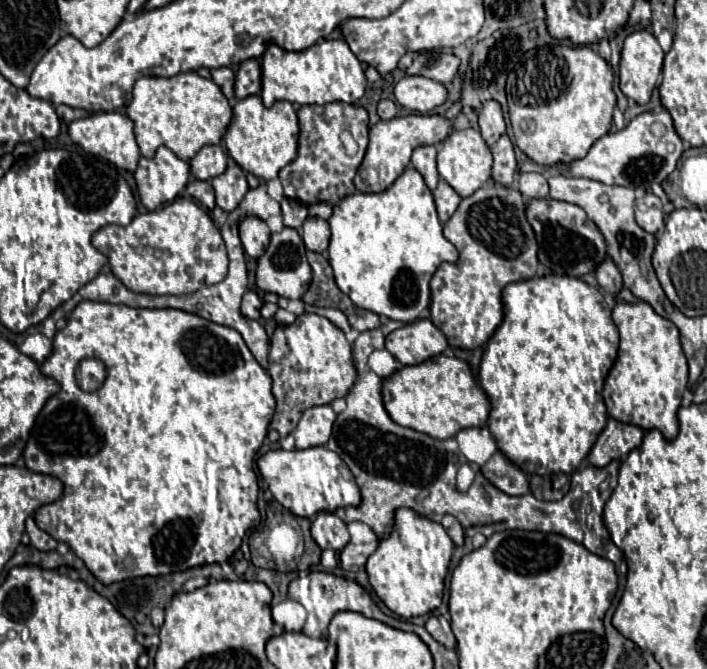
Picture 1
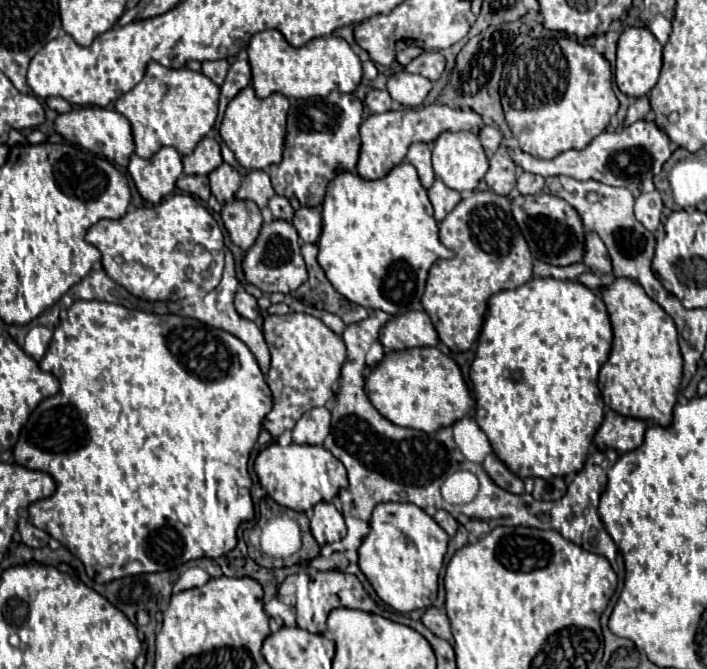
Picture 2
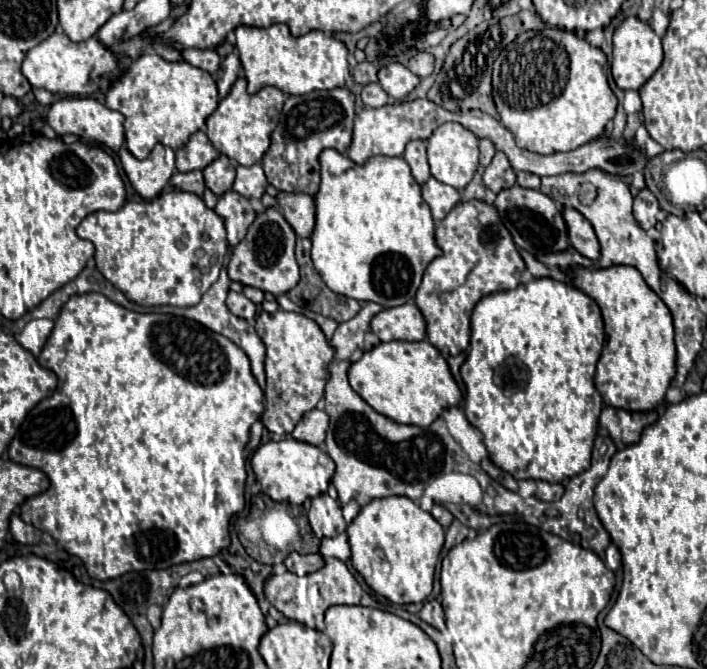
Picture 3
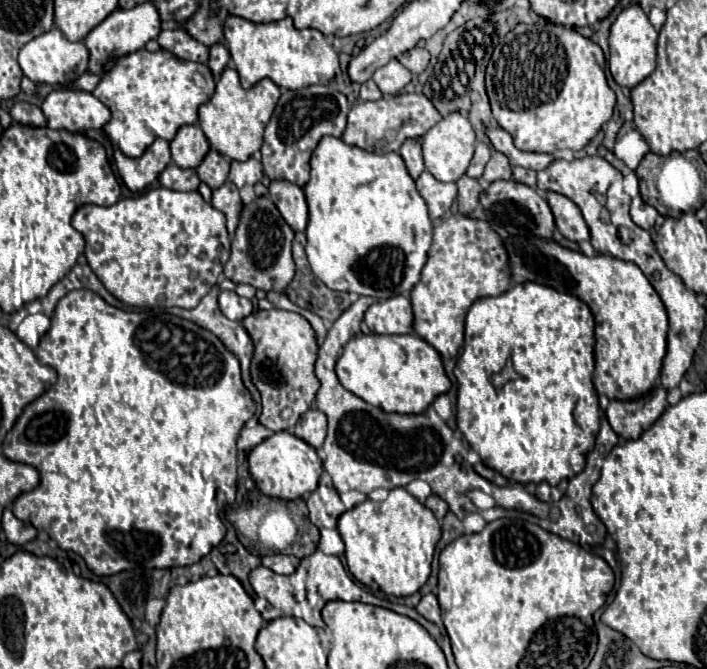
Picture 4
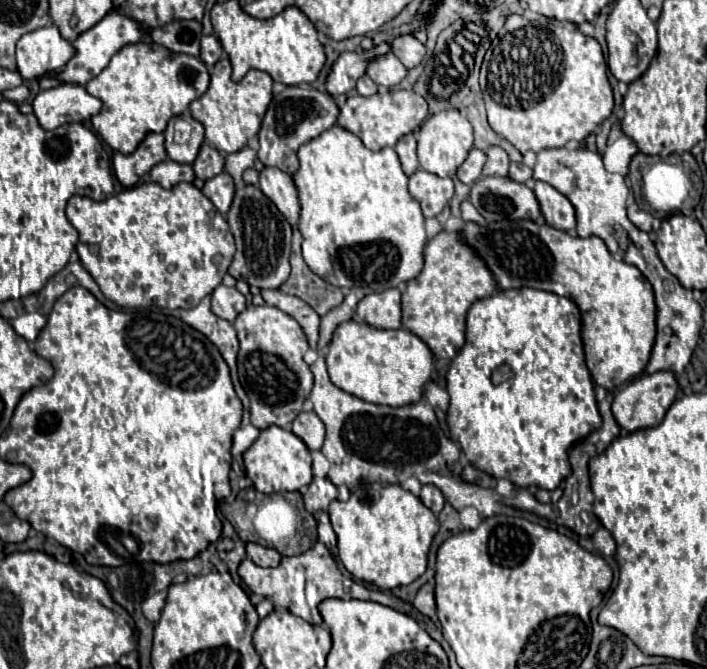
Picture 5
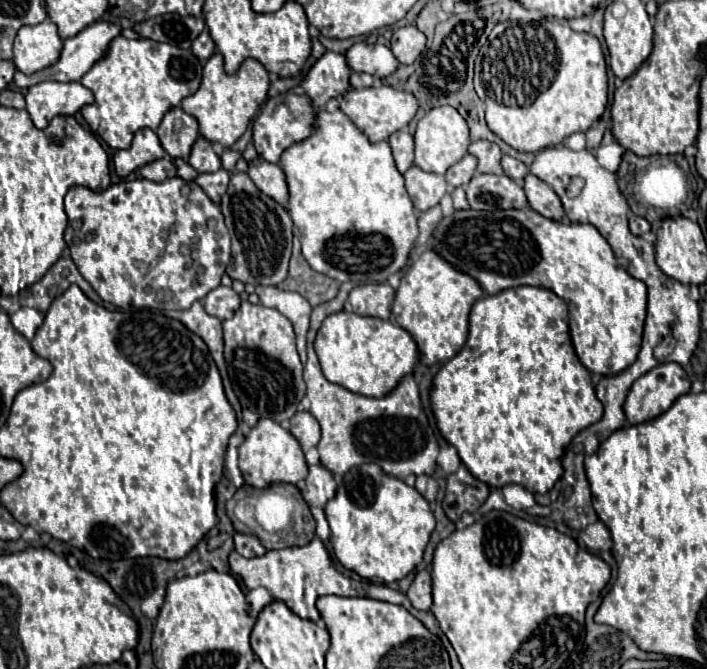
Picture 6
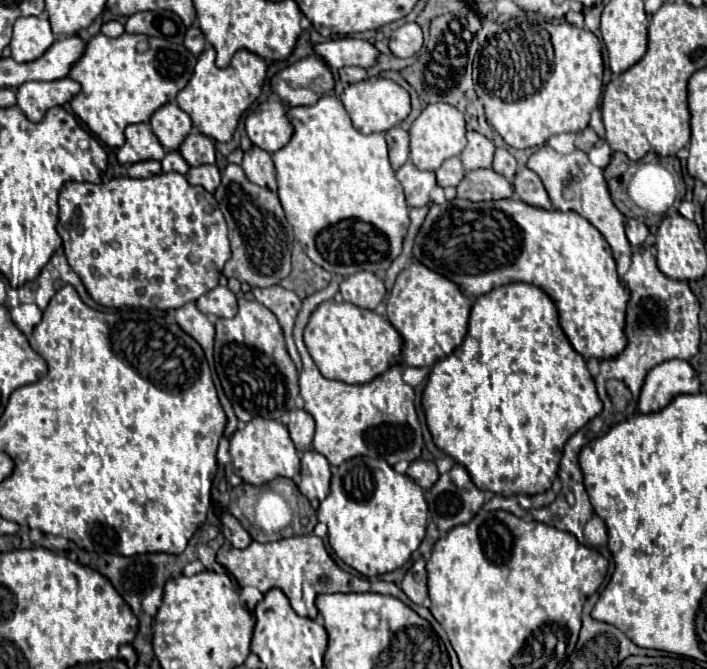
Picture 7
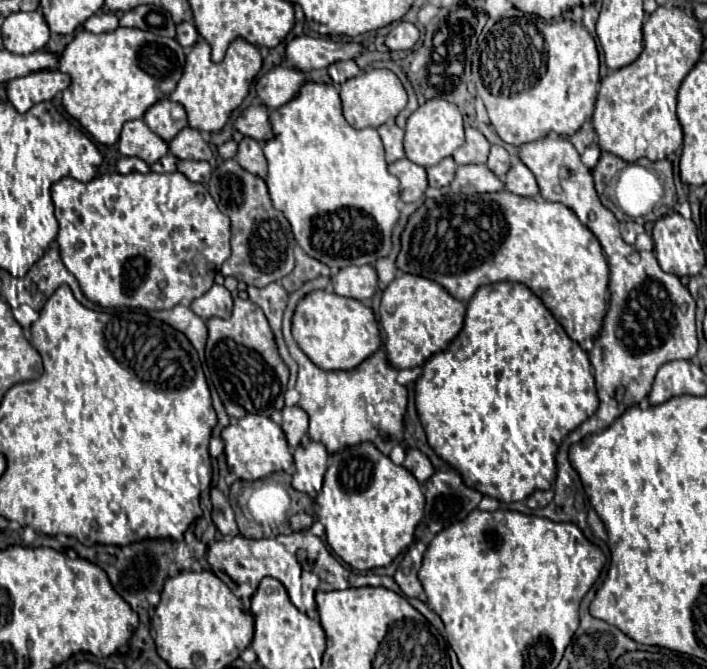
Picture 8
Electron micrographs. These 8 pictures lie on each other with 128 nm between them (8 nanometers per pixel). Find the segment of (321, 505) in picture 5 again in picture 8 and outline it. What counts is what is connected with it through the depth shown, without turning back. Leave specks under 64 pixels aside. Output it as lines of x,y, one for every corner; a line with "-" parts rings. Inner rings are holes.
304,440
294,450
294,466
296,474
292,478
292,488
314,498
322,490
324,474
328,468
328,454
324,446
320,446
320,442

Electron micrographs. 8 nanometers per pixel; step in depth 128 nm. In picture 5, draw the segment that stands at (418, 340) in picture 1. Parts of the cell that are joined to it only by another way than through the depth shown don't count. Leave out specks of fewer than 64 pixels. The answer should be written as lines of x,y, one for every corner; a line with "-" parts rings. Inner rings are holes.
398,288
368,294
360,300
356,316
378,330
398,330
402,326
402,294

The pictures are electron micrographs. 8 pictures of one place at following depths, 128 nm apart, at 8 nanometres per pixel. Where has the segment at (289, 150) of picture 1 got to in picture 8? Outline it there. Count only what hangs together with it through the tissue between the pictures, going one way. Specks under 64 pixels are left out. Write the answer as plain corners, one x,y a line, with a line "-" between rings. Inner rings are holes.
200,38
188,52
188,62
184,66
184,74
176,86
176,90
170,94
170,100
182,104
188,114
188,122
196,130
206,132
220,132
230,114
242,104
242,100
248,96
250,86
256,78
256,74
262,68
262,56
260,50
246,40
238,38
230,44
226,58
220,64
214,64
210,60
210,46

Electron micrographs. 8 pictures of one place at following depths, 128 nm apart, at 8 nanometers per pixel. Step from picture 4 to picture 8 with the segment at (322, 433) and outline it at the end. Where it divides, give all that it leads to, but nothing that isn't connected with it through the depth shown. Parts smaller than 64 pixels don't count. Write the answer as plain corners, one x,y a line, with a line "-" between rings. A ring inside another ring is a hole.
300,406
284,408
282,410
282,430
286,434
290,448
296,448
302,442
302,438
308,434
308,414
300,410

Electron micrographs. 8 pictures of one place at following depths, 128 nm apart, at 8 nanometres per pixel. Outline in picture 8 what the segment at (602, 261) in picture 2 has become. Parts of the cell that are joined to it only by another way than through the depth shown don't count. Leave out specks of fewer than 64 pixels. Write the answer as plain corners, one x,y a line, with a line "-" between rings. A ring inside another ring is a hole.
514,164
508,174
506,174
506,188
518,196
526,196
526,198
538,198
540,196
540,188
536,184
534,174
522,164

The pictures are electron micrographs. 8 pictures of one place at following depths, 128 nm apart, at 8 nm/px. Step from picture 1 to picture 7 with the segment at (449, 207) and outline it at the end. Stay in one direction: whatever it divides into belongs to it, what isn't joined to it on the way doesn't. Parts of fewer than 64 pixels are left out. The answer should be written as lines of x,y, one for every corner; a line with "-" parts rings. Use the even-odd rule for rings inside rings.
406,162
398,172
396,178
402,182
404,186
404,194
406,194
406,202
410,208
418,208
418,206
428,206
430,200
430,192
432,188
436,188
436,174
434,172
424,172
418,170
412,162

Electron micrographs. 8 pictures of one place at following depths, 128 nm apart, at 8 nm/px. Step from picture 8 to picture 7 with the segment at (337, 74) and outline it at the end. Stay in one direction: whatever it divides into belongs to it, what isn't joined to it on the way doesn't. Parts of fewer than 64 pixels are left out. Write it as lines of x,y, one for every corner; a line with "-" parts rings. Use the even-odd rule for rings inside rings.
342,68
338,70
338,74
340,74
342,84
356,84
356,82
362,82
368,78
364,68

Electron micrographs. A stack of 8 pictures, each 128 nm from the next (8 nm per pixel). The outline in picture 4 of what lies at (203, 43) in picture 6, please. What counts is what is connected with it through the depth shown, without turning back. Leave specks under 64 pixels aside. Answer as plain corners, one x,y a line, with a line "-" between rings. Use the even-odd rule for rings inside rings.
212,46
210,48
210,60
208,60
208,68
212,70
214,78
220,78
222,72
226,70
230,62
230,52
226,46

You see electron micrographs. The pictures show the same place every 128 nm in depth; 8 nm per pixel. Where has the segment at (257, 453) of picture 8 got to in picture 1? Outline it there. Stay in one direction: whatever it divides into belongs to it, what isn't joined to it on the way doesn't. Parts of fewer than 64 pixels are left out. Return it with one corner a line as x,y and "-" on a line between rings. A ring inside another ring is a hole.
314,446
306,450
272,450
258,458
258,470
264,472
264,482
268,484
274,498
292,514
312,520
318,512
336,512
346,506
360,506
360,488
342,462
342,458
328,450
326,446

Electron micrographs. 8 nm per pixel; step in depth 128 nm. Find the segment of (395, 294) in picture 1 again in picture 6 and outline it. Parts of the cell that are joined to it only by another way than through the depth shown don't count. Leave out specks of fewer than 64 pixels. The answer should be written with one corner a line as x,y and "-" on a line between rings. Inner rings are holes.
320,110
318,112
318,132
312,134
310,138
290,146
284,154
282,154
282,170
286,172
286,180
288,180
288,190
290,190
290,216
294,220
294,228
296,228
296,234
302,242
302,254
306,258
306,262
310,264
312,270
320,272
320,274
326,274
338,282
356,282
356,284
382,284
386,282
392,274
398,274
406,262
408,262
408,256
410,256
410,250
418,238
418,214
416,214
416,208
412,204
412,200
408,198
408,192
404,188
404,176
398,172
396,164
394,164
394,158
392,158
392,150
390,150
390,144
388,142
378,142
378,144
370,144
368,138
364,138
364,134
360,134
360,130
350,122
350,118
336,110
336,112
324,112

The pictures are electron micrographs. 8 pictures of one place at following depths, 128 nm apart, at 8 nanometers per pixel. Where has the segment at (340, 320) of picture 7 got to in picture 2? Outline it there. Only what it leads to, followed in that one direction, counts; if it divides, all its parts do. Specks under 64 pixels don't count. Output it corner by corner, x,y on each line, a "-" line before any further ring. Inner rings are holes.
438,348
388,352
384,360
368,372
366,394
374,408
392,424
422,430
428,434
470,416
476,406
458,364

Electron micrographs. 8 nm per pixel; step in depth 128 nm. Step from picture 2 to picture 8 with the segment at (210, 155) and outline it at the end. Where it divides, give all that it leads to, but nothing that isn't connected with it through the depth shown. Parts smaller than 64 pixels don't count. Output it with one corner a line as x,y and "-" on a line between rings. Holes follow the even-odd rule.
164,98
160,102
156,102
156,106
152,106
146,114
144,114
144,122
150,126
150,130
154,134
158,134
164,142
170,142
180,130
184,130
188,126
188,118
186,118
186,110

